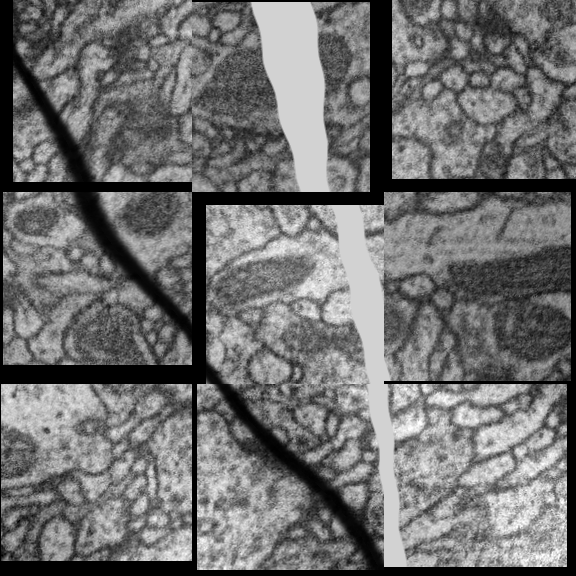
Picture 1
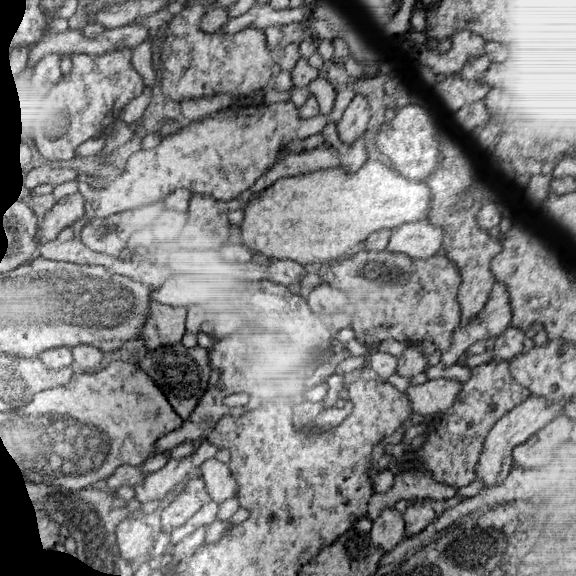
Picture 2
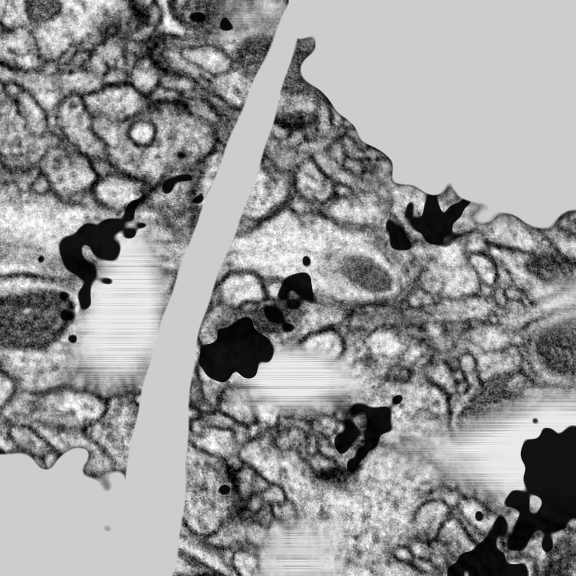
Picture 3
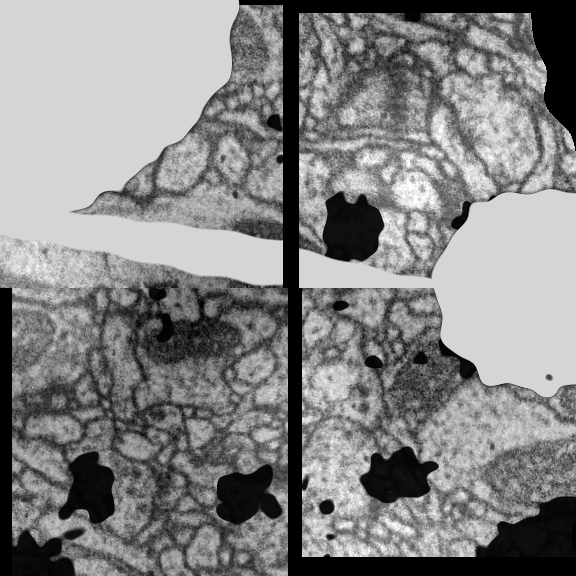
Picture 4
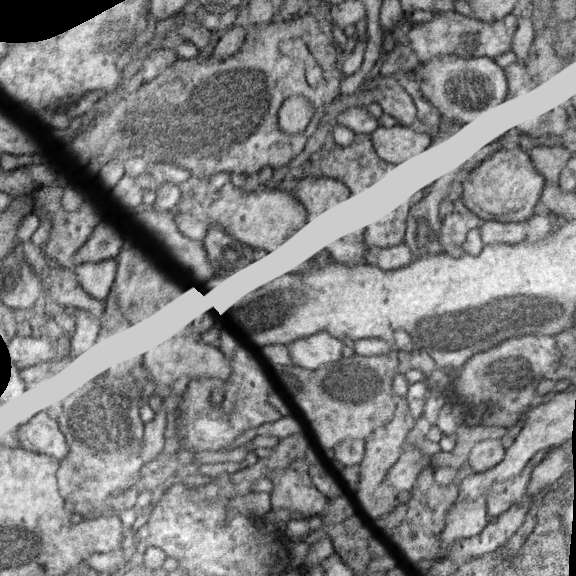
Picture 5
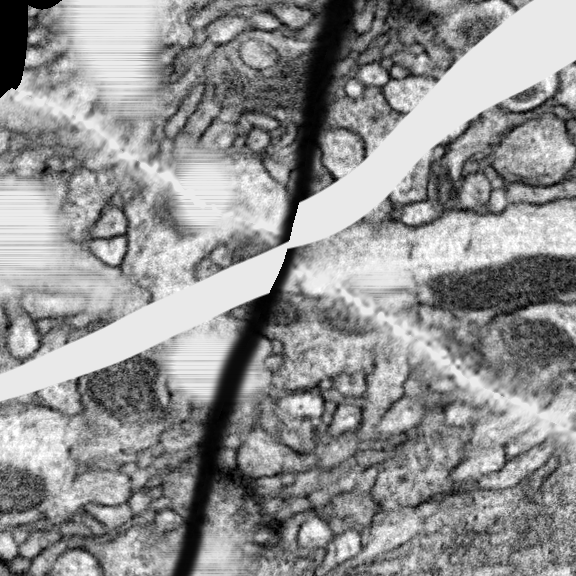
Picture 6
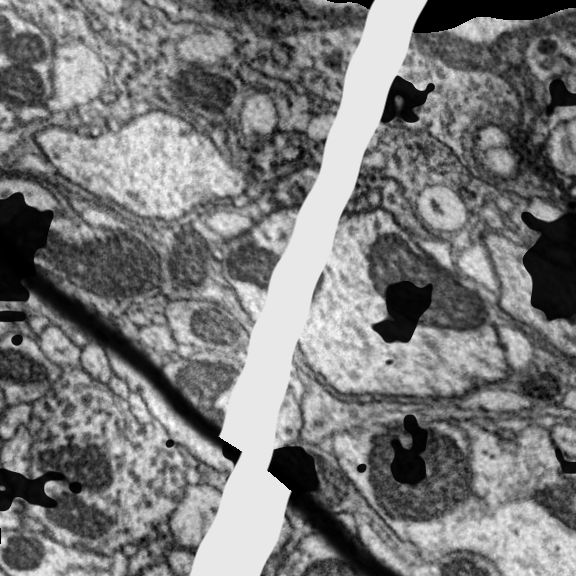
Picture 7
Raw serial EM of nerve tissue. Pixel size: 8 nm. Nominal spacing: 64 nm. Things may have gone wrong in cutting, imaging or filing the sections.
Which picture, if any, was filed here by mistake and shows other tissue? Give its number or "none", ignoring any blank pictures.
7

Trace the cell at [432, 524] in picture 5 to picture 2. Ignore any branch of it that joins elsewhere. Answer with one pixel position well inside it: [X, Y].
[451, 450]

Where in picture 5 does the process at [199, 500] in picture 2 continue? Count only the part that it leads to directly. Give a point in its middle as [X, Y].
[153, 558]

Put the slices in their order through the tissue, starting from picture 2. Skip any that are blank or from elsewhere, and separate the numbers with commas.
2, 3, 4, 1, 6, 5

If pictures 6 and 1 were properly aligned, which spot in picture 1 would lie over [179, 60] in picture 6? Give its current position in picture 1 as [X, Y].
[153, 57]

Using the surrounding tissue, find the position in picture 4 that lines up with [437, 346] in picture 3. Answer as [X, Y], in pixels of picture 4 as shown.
[367, 321]

